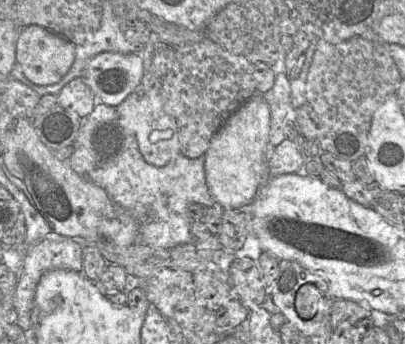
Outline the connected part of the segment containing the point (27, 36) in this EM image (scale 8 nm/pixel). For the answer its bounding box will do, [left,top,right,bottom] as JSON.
[16,25,75,86]

